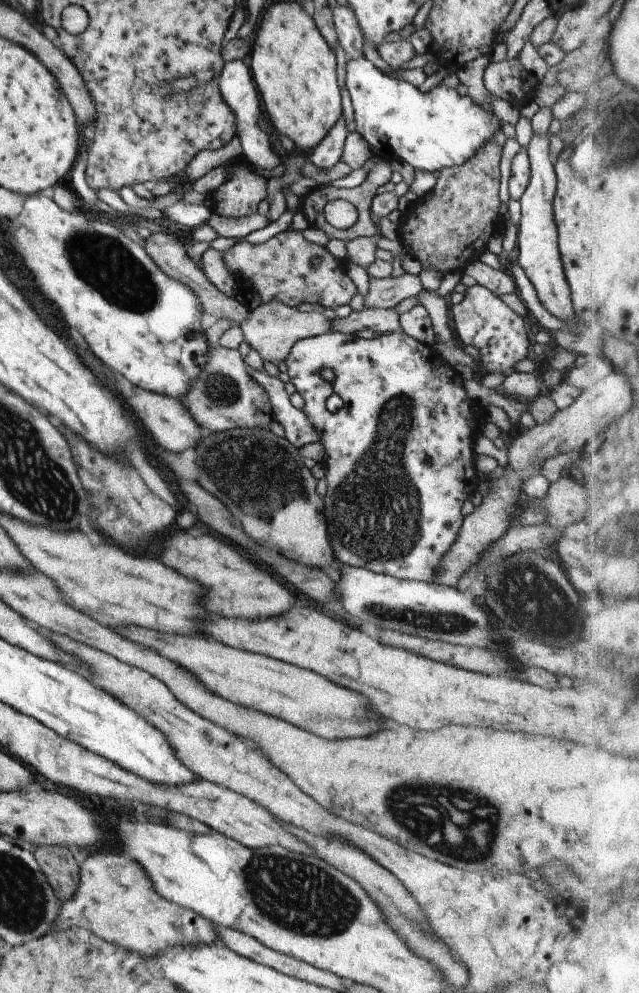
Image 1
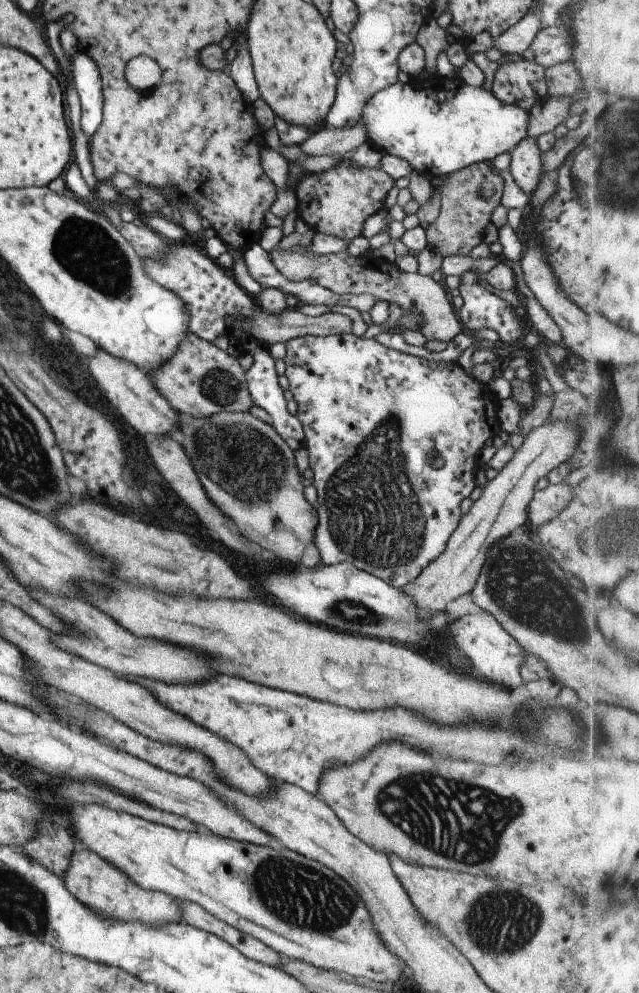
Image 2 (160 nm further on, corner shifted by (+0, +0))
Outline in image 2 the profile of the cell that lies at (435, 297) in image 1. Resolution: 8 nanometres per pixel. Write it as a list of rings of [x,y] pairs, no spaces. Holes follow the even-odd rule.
[[[274,248],[268,254],[274,270],[280,271],[288,280],[310,279],[322,288],[339,295],[344,293],[373,294],[388,303],[396,302],[404,313],[417,313],[421,317],[421,323],[416,331],[420,331],[428,340],[450,342],[462,332],[463,324],[459,320],[456,308],[448,300],[448,294],[429,275],[420,274],[418,271],[405,273],[395,263],[384,262],[384,260],[378,262],[369,253],[359,257],[352,256],[347,250],[338,254],[318,256],[309,248],[303,248],[299,252],[291,252],[290,248],[288,250]]]

